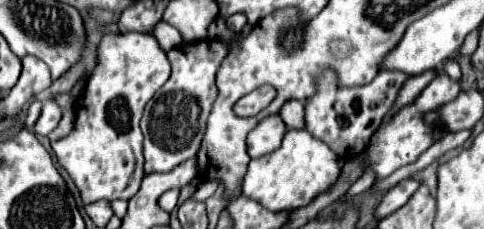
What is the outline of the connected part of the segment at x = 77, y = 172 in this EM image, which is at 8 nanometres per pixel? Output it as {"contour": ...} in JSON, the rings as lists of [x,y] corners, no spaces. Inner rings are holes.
{"contour":[[[146,34],[106,36],[98,46],[98,56],[100,62],[92,72],[92,88],[88,86],[76,104],[74,130],[66,138],[52,142],[52,150],[58,158],[58,164],[74,180],[84,204],[92,204],[98,200],[130,200],[140,190],[140,182],[144,178],[140,118],[146,102],[170,78],[170,62],[166,58],[166,52],[156,44],[156,38]]]}

